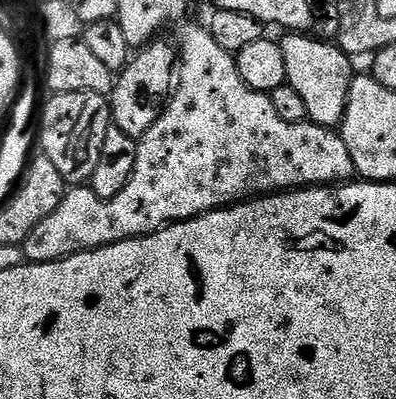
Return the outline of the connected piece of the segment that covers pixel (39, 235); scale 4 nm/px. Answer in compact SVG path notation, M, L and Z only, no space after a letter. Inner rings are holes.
M199 24L185 25L177 48L181 53L177 83L166 101L167 109L164 107L160 111L157 122L153 122L150 130L139 140L137 166L133 166L129 186L125 186L125 190L112 200L94 199L87 186L72 187L65 194L61 206L57 206L57 210L42 220L29 238L25 238L21 245L24 261L33 264L57 262L78 252L92 252L122 240L148 236L168 224L192 220L195 216L230 208L257 196L301 188L338 186L356 179L353 158L342 135L330 128L322 128L320 124L285 122L285 118L273 110L268 93L255 92L245 86L245 78L237 74L234 55L221 50L204 25L203 28Z

